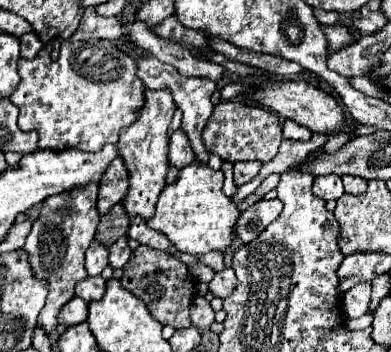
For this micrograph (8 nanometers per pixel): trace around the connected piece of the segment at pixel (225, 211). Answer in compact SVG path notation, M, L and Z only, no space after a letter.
M193 161L179 171L179 177L167 185L157 201L157 211L145 223L151 229L157 229L169 237L169 241L185 253L203 255L211 249L227 249L231 243L229 235L233 225L239 219L239 209L231 203L231 199L221 191L223 187L223 171L213 171L207 163Z

